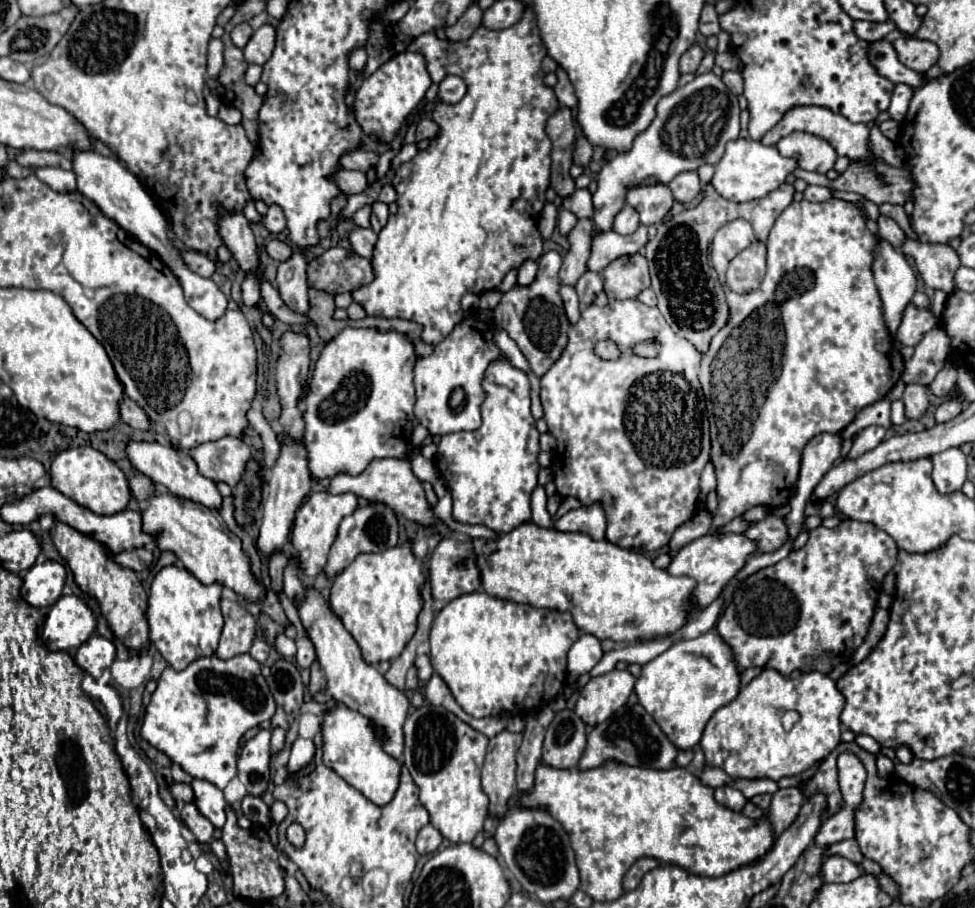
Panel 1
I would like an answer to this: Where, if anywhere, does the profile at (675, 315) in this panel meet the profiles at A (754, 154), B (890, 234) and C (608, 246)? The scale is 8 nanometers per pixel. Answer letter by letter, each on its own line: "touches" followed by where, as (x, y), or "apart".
A: touches (743, 201)
B: apart
C: touches (646, 243)

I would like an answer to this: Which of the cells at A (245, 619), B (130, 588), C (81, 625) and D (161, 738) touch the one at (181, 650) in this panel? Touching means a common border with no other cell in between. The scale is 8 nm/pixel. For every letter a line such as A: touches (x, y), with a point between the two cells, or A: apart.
A: touches (223, 625)
B: touches (147, 619)
C: apart
D: touches (189, 663)

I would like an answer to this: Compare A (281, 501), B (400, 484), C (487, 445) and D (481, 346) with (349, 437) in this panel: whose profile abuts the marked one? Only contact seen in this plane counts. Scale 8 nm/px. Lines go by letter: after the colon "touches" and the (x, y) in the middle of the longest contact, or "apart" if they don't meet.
A: touches (307, 457)
B: touches (366, 466)
C: apart
D: touches (414, 391)

